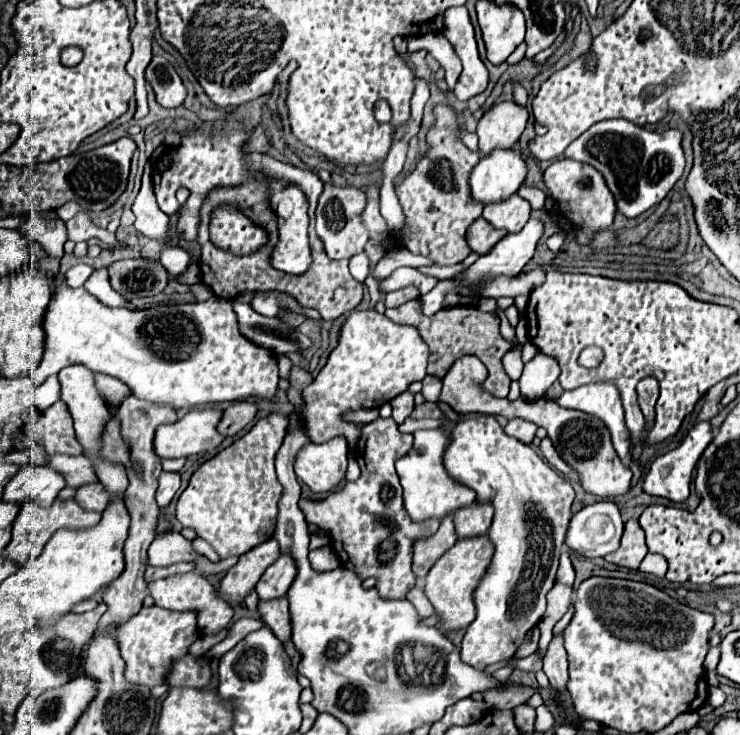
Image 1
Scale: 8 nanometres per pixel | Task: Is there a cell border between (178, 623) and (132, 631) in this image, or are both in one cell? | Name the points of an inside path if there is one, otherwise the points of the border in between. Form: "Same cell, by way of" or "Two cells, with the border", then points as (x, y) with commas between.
Same cell, by way of (155, 631)

